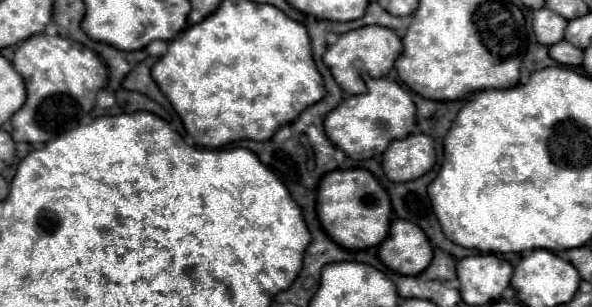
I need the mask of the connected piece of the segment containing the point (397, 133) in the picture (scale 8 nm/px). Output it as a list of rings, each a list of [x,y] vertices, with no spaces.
[[[387,78],[369,80],[369,92],[345,98],[325,118],[327,138],[353,160],[367,160],[383,154],[393,140],[403,140],[415,128],[415,104],[405,88]]]

